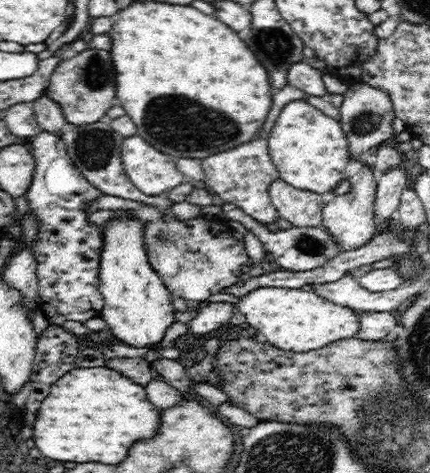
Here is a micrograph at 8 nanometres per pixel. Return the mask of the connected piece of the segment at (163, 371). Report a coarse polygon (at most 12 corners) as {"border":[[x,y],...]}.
{"border":[[111,219],[100,258],[101,318],[146,348],[185,395],[194,382],[160,343],[179,318],[149,265],[143,223]]}

